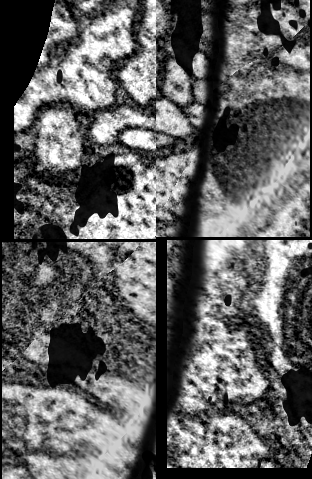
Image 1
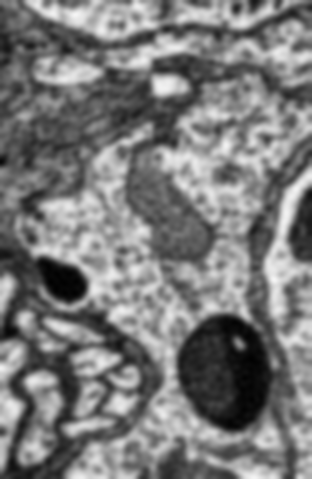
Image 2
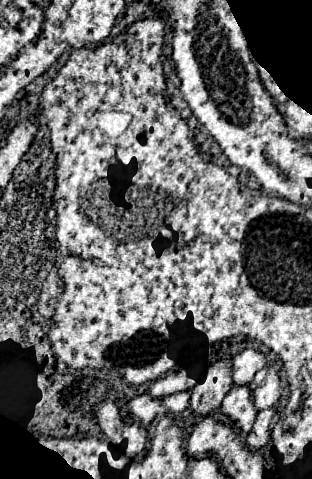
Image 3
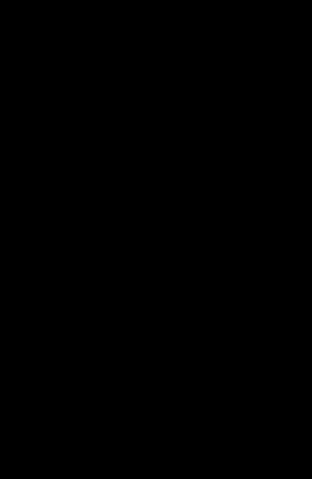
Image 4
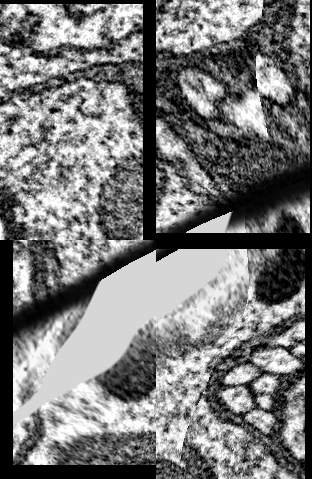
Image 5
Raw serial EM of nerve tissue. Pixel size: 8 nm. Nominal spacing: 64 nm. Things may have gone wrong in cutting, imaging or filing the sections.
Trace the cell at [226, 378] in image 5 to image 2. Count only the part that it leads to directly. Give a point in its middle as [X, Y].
[129, 378]

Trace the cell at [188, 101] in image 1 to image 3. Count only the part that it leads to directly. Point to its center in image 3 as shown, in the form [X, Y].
[238, 406]

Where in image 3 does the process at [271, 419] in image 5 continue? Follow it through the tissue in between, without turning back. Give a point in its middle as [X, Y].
[259, 437]

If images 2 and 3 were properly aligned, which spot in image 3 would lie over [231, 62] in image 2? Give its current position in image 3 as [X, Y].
[53, 61]

